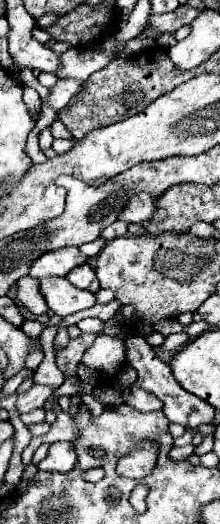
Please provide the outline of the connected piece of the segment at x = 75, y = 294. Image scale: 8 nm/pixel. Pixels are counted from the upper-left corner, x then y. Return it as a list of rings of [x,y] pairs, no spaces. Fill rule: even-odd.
[[[45,278],[41,280],[39,288],[49,308],[59,316],[69,316],[95,304],[95,294],[75,288],[67,278]]]

